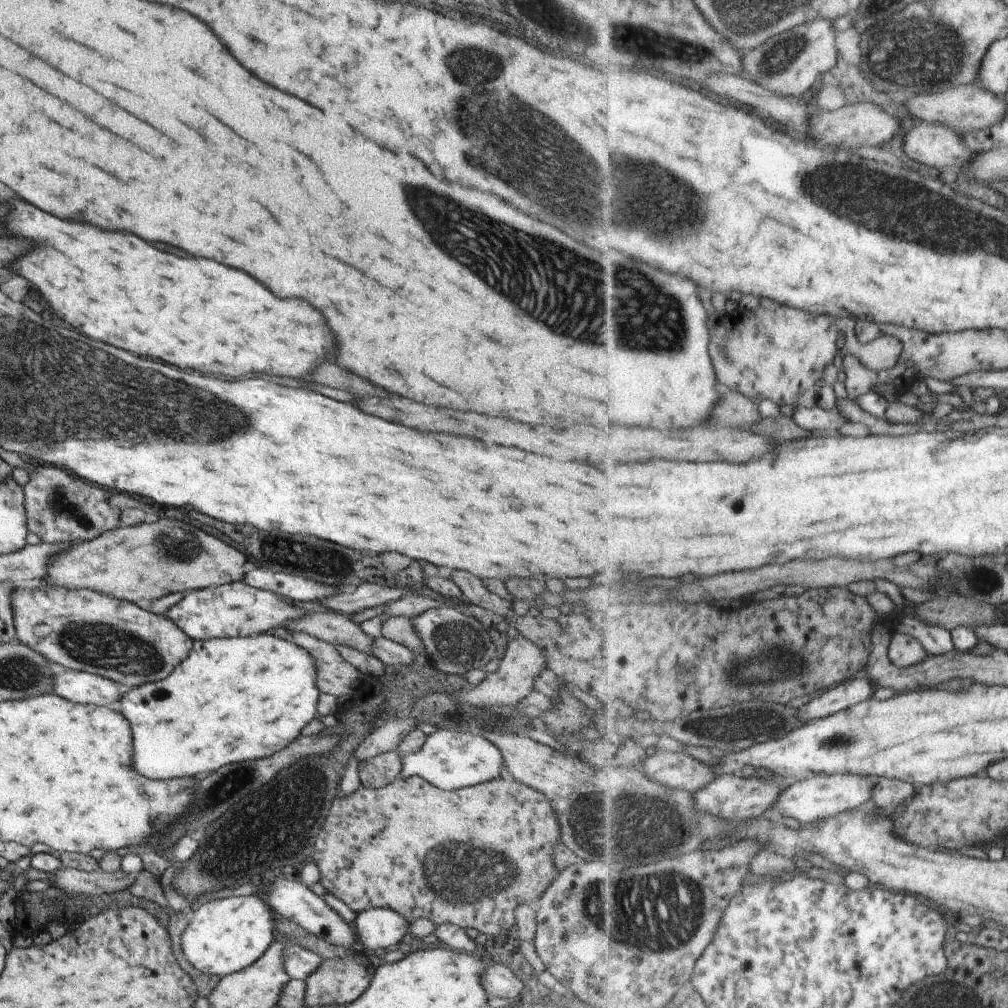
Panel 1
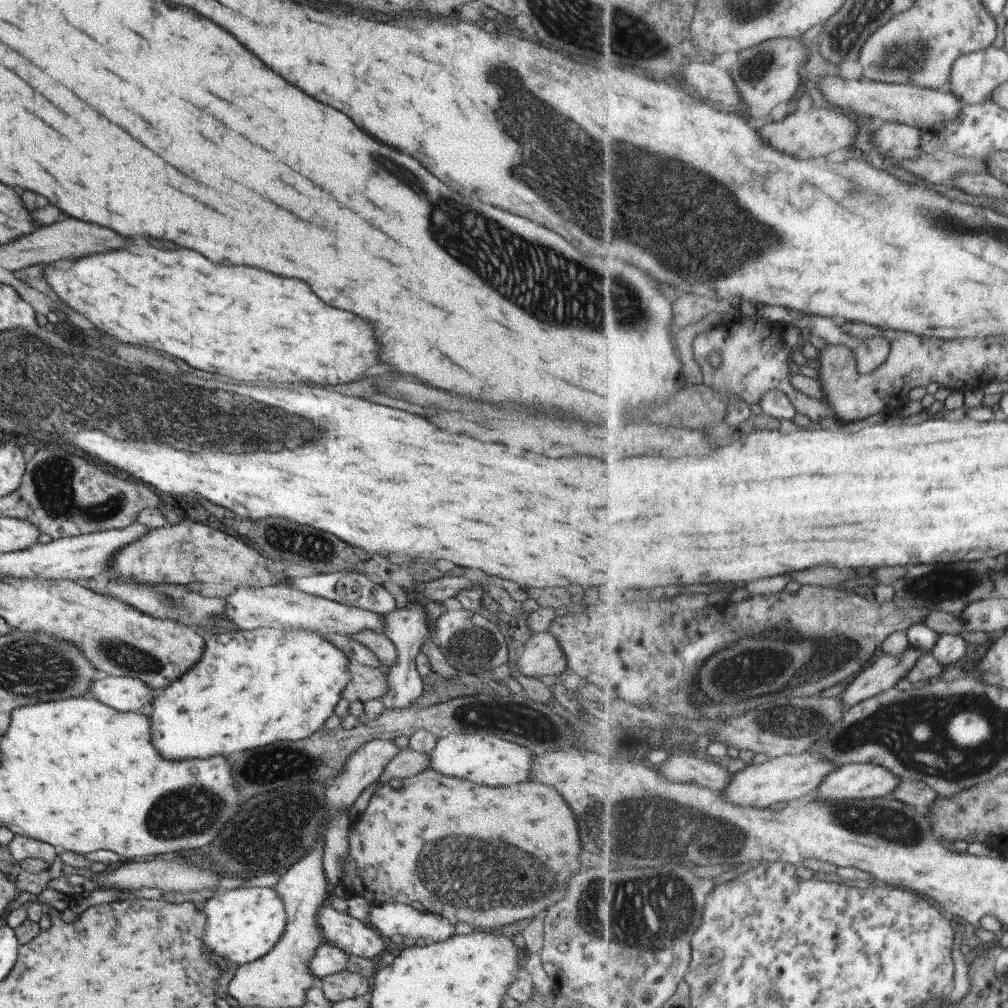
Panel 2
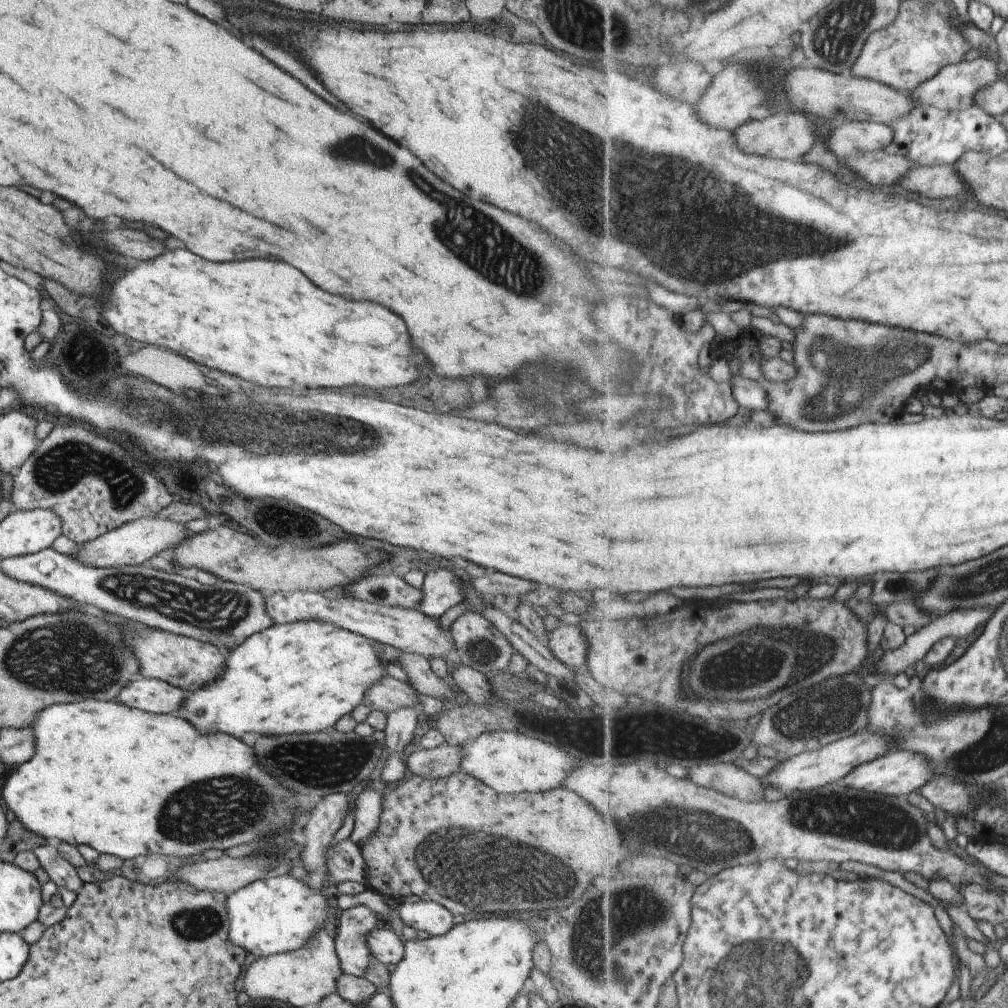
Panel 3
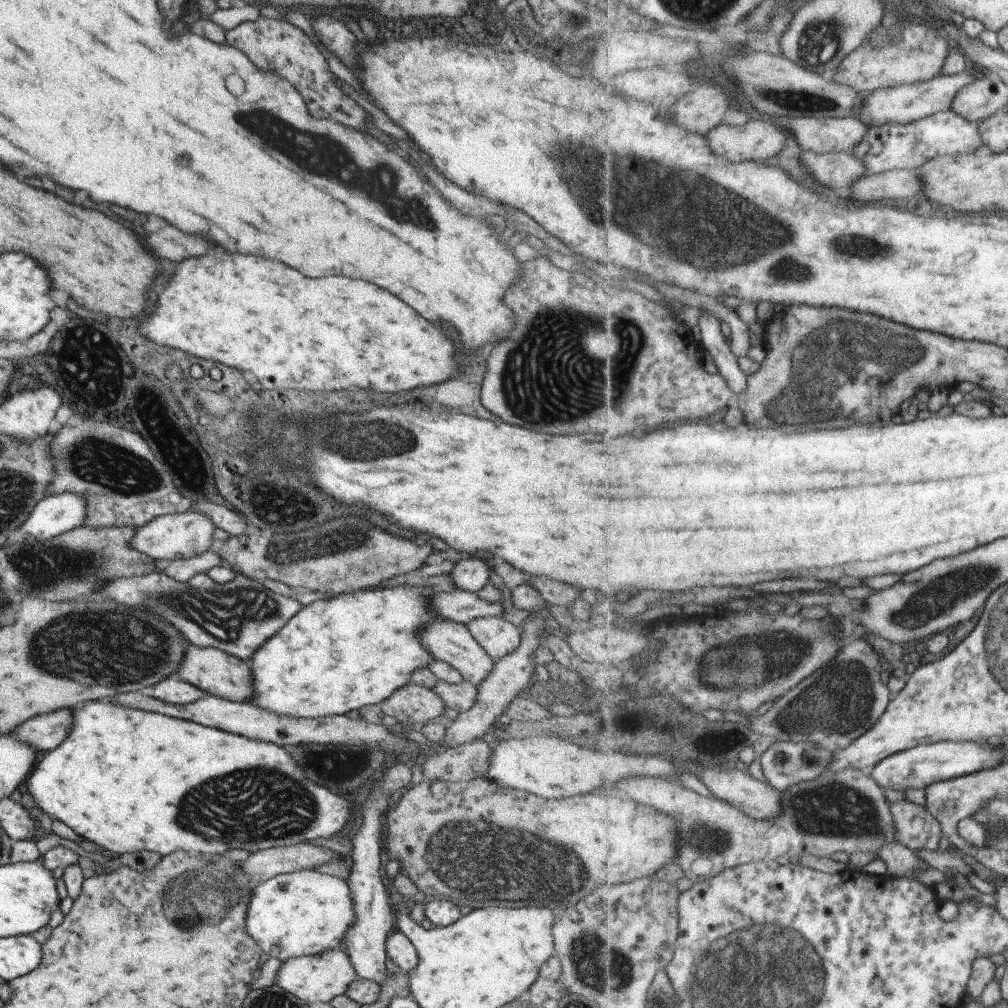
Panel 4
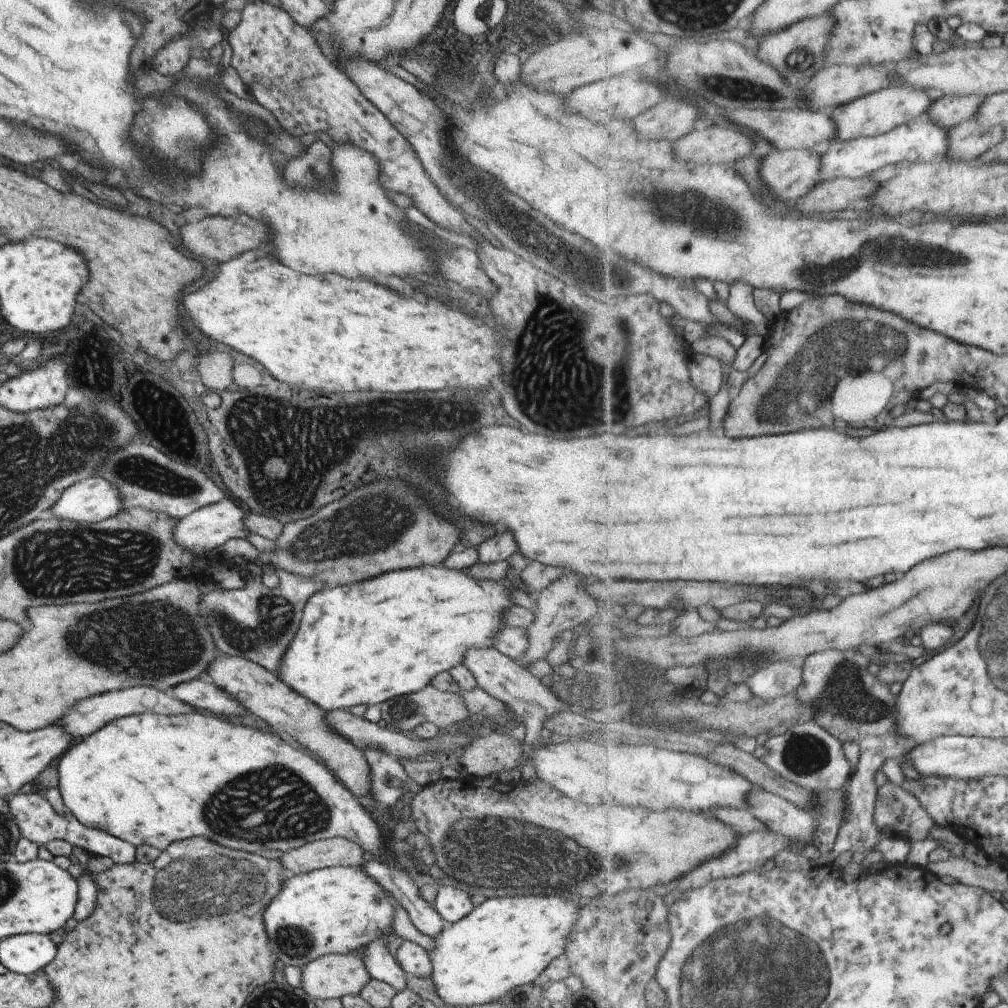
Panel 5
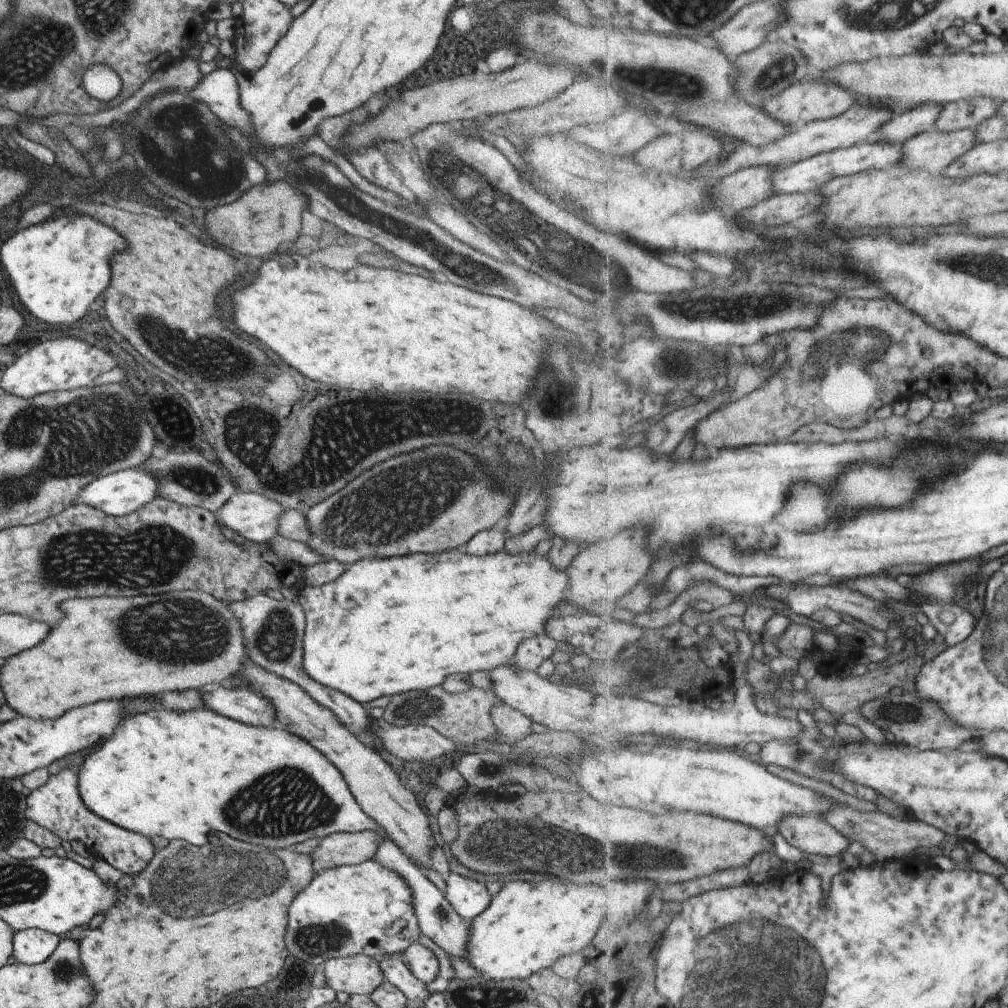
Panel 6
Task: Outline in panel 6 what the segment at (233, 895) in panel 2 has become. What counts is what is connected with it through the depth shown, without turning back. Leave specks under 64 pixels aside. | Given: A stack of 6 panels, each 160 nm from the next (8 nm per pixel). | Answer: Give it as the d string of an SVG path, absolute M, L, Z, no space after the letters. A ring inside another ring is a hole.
M367 859L366 861L357 863L356 865L341 865L340 867L333 867L315 874L310 880L310 883L301 891L298 892L291 901L289 908L287 908L287 928L285 928L285 946L287 946L287 952L303 962L309 962L313 965L321 965L325 960L331 957L348 957L351 955L365 955L371 956L371 958L383 958L389 956L398 956L409 945L417 943L419 936L423 935L420 931L418 920L416 919L410 898L412 892L409 885L400 877L400 874L396 874L390 868L385 868L379 863L376 863L375 859Z

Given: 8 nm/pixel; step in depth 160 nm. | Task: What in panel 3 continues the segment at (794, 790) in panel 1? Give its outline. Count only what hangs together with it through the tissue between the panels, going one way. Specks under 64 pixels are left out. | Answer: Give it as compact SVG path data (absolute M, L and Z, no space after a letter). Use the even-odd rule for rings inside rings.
M899 750L887 753L885 756L869 761L864 765L859 765L842 782L859 790L900 797L911 794L911 792L919 793L919 790L935 778L937 778L936 772L929 757L917 751Z

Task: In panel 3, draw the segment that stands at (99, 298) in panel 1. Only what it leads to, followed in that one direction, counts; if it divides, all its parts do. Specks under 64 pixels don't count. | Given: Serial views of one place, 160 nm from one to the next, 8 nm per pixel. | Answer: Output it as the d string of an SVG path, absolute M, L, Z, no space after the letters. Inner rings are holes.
M183 248L177 250L169 250L165 254L161 254L155 260L147 260L137 264L133 270L127 270L121 278L117 278L111 286L109 292L111 300L105 304L103 316L107 318L109 326L117 332L117 334L125 334L135 342L143 342L143 344L155 344L155 346L163 346L169 348L181 356L191 358L197 364L205 364L209 368L239 376L243 380L249 380L253 384L259 386L279 386L279 388L291 388L291 386L305 386L305 388L343 388L343 386L367 386L367 388L395 388L395 386L405 386L413 380L419 378L419 372L415 370L415 366L411 364L411 358L415 356L413 348L411 348L411 340L407 336L407 328L403 324L403 320L399 320L399 316L391 314L391 310L383 308L381 304L375 302L367 302L367 300L351 300L347 302L341 296L331 296L329 292L323 292L321 288L317 288L315 284L311 284L299 270L291 268L289 264L277 262L277 260L263 260L263 258L253 258L253 260L239 260L239 262L225 262L225 264L213 264L207 262Z

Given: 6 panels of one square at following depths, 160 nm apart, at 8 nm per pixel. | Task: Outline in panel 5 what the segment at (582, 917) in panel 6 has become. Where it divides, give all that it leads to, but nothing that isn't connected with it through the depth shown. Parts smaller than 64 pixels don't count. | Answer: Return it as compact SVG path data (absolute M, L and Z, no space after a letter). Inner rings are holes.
M545 893L545 896L487 897L457 922L438 933L435 948L427 953L432 966L430 979L441 1000L449 1006L471 1006L497 1000L512 988L532 983L554 958L562 957L567 936L577 920L577 904Z

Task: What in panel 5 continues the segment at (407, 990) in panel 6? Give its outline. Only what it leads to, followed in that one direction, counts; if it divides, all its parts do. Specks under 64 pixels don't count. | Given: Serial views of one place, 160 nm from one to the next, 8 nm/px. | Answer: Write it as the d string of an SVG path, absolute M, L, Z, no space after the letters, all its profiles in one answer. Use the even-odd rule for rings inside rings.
M372 940L362 948L359 954L371 979L386 982L396 991L406 988L405 972L387 951L384 940Z

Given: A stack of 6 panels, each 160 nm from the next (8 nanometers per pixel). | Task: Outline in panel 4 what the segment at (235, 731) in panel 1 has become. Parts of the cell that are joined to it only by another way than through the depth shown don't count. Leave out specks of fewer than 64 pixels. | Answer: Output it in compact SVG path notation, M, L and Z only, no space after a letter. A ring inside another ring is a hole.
M385 586L353 594L337 594L302 607L274 636L255 648L249 658L247 663L253 692L245 704L296 719L345 715L371 704L378 705L391 692L411 682L412 670L427 668L433 661L415 636L425 624L431 624L437 617L429 606L431 592L429 588L421 590L415 586Z

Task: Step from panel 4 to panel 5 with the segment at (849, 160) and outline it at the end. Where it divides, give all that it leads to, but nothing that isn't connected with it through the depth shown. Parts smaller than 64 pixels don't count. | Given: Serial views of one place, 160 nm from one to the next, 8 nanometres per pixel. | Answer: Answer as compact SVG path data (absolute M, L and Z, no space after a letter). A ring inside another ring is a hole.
M777 149L765 155L760 164L758 174L764 186L779 200L789 205L795 202L804 194L812 191L812 188L823 181L820 178L820 168L822 156L809 154L807 149Z

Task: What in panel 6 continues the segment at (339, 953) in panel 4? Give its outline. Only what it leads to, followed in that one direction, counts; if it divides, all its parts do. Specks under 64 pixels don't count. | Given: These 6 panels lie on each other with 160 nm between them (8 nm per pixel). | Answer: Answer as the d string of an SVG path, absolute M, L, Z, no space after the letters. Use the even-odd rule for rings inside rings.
M365 955L331 957L323 963L326 986L348 995L370 995L384 980L378 959Z

